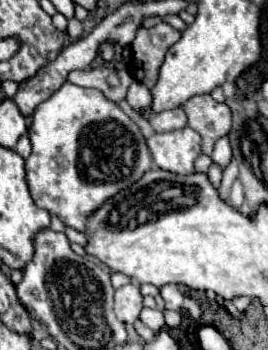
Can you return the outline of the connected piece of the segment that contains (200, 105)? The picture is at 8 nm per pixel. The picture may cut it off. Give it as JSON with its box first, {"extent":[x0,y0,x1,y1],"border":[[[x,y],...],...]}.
{"extent":[181,95,231,155],"border":[[[195,95],[189,101],[185,101],[181,107],[187,113],[187,125],[203,137],[203,153],[211,155],[215,141],[225,133],[229,133],[231,129],[231,109],[225,103],[217,103],[211,95]]]}

